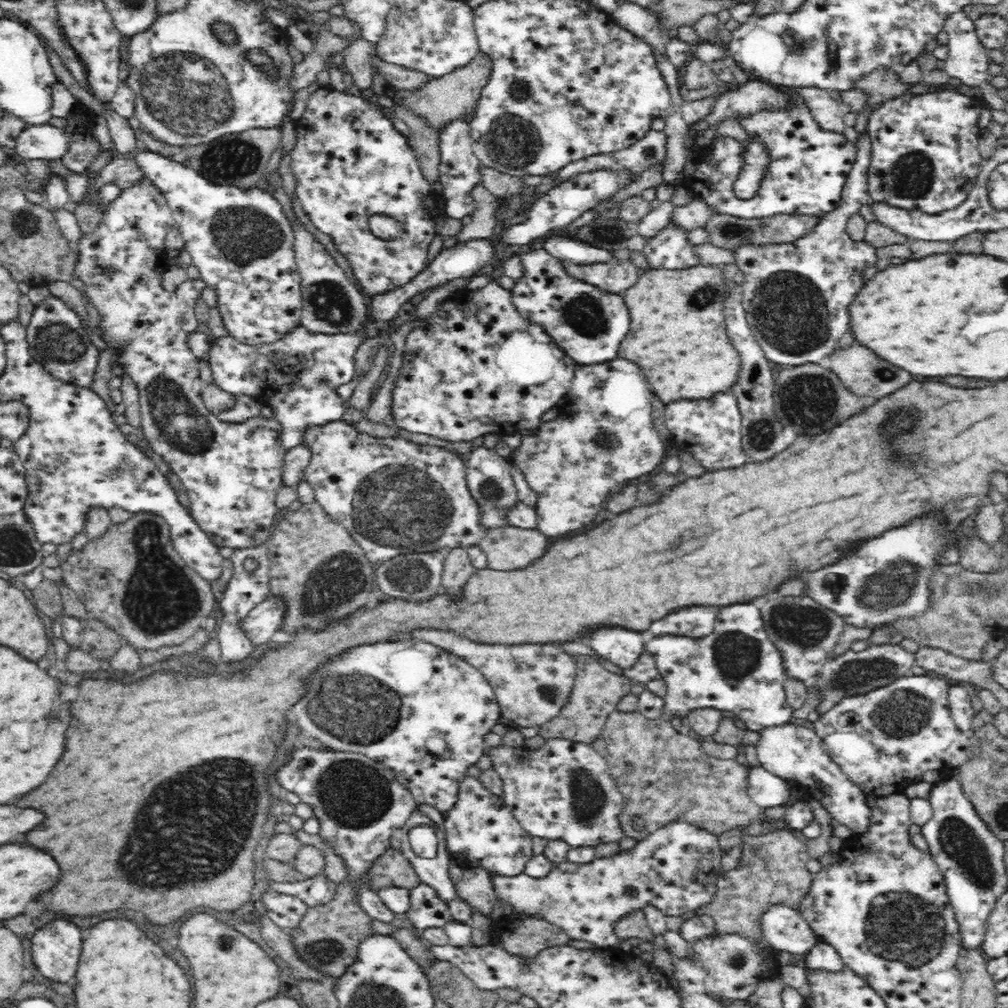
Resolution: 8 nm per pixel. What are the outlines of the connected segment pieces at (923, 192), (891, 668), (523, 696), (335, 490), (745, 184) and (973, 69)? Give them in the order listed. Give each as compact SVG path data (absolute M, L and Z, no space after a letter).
M949 86L939 91L928 91L884 101L878 109L872 110L866 120L866 133L872 140L872 163L867 173L867 191L870 198L895 207L920 209L932 215L939 215L958 208L971 194L983 172L985 161L978 149L978 128L984 112L978 99Z
M871 645L862 652L847 652L830 656L821 666L820 672L816 674L809 684L812 690L818 694L818 702L816 702L816 714L820 717L826 712L830 712L832 708L838 706L844 698L854 698L854 696L866 696L874 690L884 688L900 677L906 676L910 672L910 668L915 665L915 654L911 654L900 645Z
M440 632L438 644L446 648L448 652L464 658L464 661L477 668L483 677L492 685L500 707L502 707L503 717L522 728L540 728L554 721L561 716L562 710L570 704L570 698L574 694L576 678L578 678L578 655L570 654L562 646L554 644L520 644L520 646L476 646L468 644L468 640L456 640L456 636L448 636L448 632Z
M342 420L324 421L310 430L307 442L312 449L312 462L304 476L315 492L315 500L336 521L342 521L352 537L366 549L370 561L380 564L399 553L436 552L445 548L479 543L490 525L484 521L486 509L470 491L466 470L456 470L457 454L431 445L420 445L401 437L380 438L358 432Z
M761 134L750 136L750 140L741 144L742 168L733 184L735 195L742 200L750 200L758 194L773 166L770 145Z
M963 13L950 15L943 26L948 34L948 56L944 70L968 86L982 86L990 81L988 49L980 40L976 23Z

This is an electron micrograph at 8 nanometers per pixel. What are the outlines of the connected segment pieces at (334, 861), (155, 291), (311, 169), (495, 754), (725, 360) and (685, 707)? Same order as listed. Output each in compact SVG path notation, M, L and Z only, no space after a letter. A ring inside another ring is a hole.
M299 829L292 833L297 838L299 838L305 845L314 845L318 847L322 854L325 856L325 875L332 877L334 881L340 882L346 877L350 876L350 870L348 868L348 863L344 859L344 855L338 851L338 847L326 839L326 837L318 834L310 834L304 832L304 830Z
M143 176L134 183L130 188L126 188L119 192L119 195L104 207L104 213L102 214L101 223L97 226L94 234L86 236L81 242L80 259L77 262L75 273L80 280L86 284L86 294L92 301L92 304L96 306L98 312L102 314L104 320L102 325L102 332L104 332L103 339L107 341L108 346L115 348L114 360L120 362L134 381L136 381L142 394L140 402L141 410L141 426L140 435L143 442L150 444L150 447L164 457L164 460L169 464L174 474L178 475L182 482L182 488L184 492L188 494L188 502L190 502L190 514L193 519L200 525L200 528L211 536L212 541L216 543L216 546L228 546L230 548L236 548L240 545L252 545L259 543L260 541L269 538L274 522L276 521L279 513L281 512L276 506L277 490L283 481L284 473L284 458L286 458L287 449L284 445L284 425L282 421L276 416L264 416L258 415L249 418L242 424L228 424L222 423L214 416L213 412L208 410L208 407L204 404L204 390L205 382L202 380L200 374L200 366L202 363L198 360L198 357L192 352L188 340L194 335L194 332L199 332L200 324L196 319L196 310L194 307L198 304L198 300L202 298L202 290L206 290L208 285L206 281L200 278L192 278L183 281L178 285L178 288L174 290L174 293L168 292L162 288L161 274L165 268L165 260L167 259L165 250L165 237L169 230L176 227L173 220L173 214L171 208L168 206L168 201L164 198L164 195L160 192L160 189L156 187L147 177Z
M330 87L319 88L310 96L302 118L294 121L294 123L296 128L296 146L291 151L290 164L292 165L292 174L296 177L295 196L298 197L300 206L302 206L309 216L310 222L321 232L330 235L334 243L338 245L339 251L348 259L362 291L369 295L383 293L416 278L427 267L426 264L430 262L428 249L430 248L430 244L432 244L432 240L437 235L436 218L440 214L439 206L441 205L442 198L441 195L436 194L431 188L432 182L428 181L423 174L418 157L416 157L414 150L409 146L408 139L396 130L392 121L388 117L385 117L380 107L376 108L371 103L366 102L356 91L353 93L344 93ZM376 213L387 214L399 222L402 226L402 233L399 239L383 241L372 233L368 222L369 218Z
M545 739L539 749L501 745L487 749L486 756L504 779L503 799L510 812L533 837L565 840L574 848L619 845L628 838L620 821L625 796L612 780L606 759L589 744Z
M716 266L646 270L622 293L630 314L630 330L620 344L618 358L644 370L654 396L664 406L680 400L706 400L734 384L738 360L724 334L720 312L723 280Z
M736 604L728 608L720 608L716 616L713 631L704 637L684 635L666 635L660 638L647 635L649 652L655 655L658 667L662 671L662 679L667 686L664 696L663 714L667 720L679 718L687 725L692 712L714 708L735 712L751 731L758 733L770 728L782 727L792 723L793 708L785 698L787 680L785 661L782 652L766 630L762 612L754 604Z

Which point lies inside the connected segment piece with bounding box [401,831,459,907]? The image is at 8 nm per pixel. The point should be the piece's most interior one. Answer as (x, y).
(433, 872)

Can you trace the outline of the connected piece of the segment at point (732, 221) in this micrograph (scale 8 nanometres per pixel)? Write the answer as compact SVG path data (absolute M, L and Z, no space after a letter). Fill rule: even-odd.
M720 213L718 216L712 216L712 220L706 224L706 229L710 231L710 244L730 250L744 240L751 240L757 244L794 241L796 238L806 236L816 226L818 219L819 217L807 214L776 214L776 216L748 219Z

